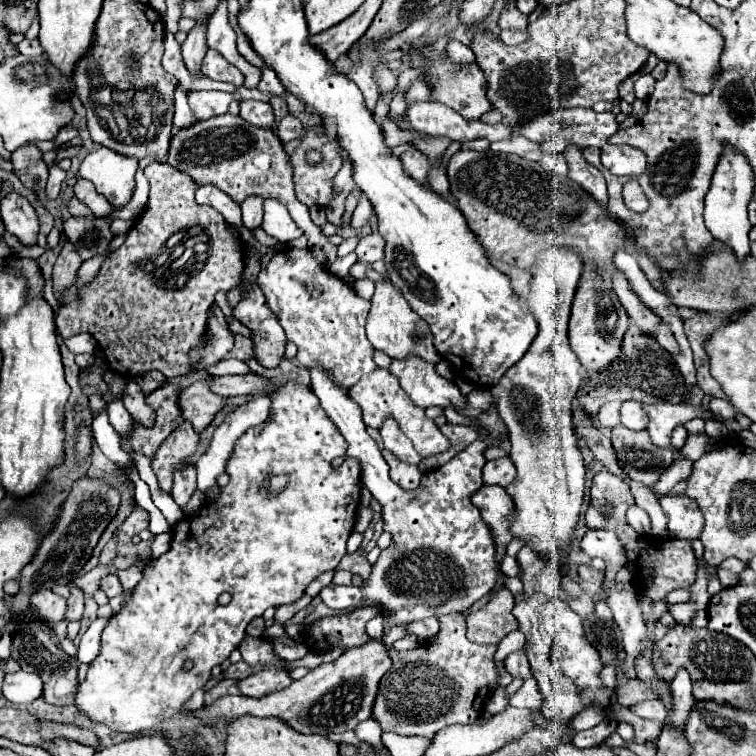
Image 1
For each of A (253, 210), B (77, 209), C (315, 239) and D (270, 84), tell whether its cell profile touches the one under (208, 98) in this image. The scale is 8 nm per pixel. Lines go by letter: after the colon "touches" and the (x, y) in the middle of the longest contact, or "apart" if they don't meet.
A: apart
B: apart
C: touches (212, 116)
D: touches (263, 91)

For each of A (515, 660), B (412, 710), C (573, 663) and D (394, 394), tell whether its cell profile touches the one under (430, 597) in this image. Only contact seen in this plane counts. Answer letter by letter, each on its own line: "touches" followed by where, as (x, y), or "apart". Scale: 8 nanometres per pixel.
A: apart
B: touches (449, 613)
C: apart
D: touches (359, 406)

